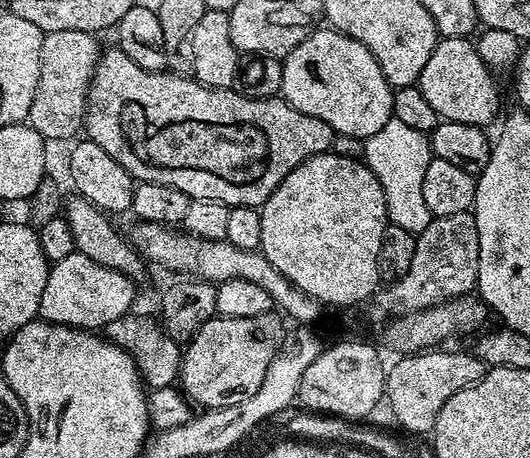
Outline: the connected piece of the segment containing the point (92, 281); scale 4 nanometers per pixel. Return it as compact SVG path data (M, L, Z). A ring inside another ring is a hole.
M72 252L61 261L55 262L48 270L46 287L42 287L40 296L39 316L51 325L65 325L71 329L86 329L89 331L99 330L114 319L129 316L132 300L136 297L136 289L133 278L122 275L110 267L102 267L102 263L94 263L94 259L86 259L86 255Z

